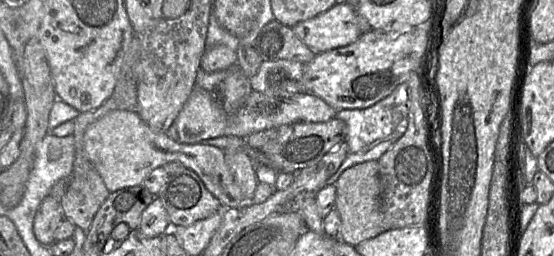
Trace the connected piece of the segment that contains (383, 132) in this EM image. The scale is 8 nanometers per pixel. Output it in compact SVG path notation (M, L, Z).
M398 85L386 98L365 109L343 109L336 112L335 118L347 125L345 142L348 154L339 169L327 180L327 185L334 184L344 171L366 161L376 160L388 151L405 133L408 126L408 85Z

